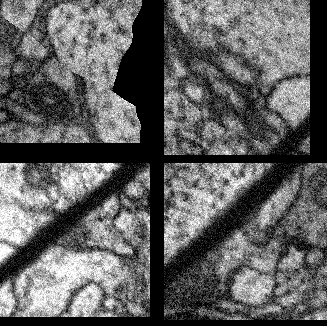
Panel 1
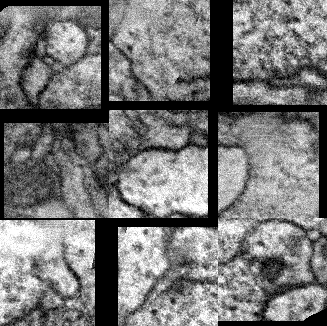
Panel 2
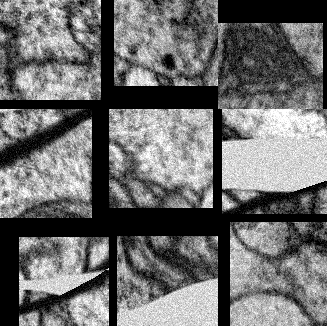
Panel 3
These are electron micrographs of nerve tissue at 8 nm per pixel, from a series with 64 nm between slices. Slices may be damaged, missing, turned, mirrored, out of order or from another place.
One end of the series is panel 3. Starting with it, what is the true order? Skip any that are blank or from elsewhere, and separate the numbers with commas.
3, 2, 1

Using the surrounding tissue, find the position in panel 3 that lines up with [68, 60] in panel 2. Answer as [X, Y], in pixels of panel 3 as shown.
[151, 71]

